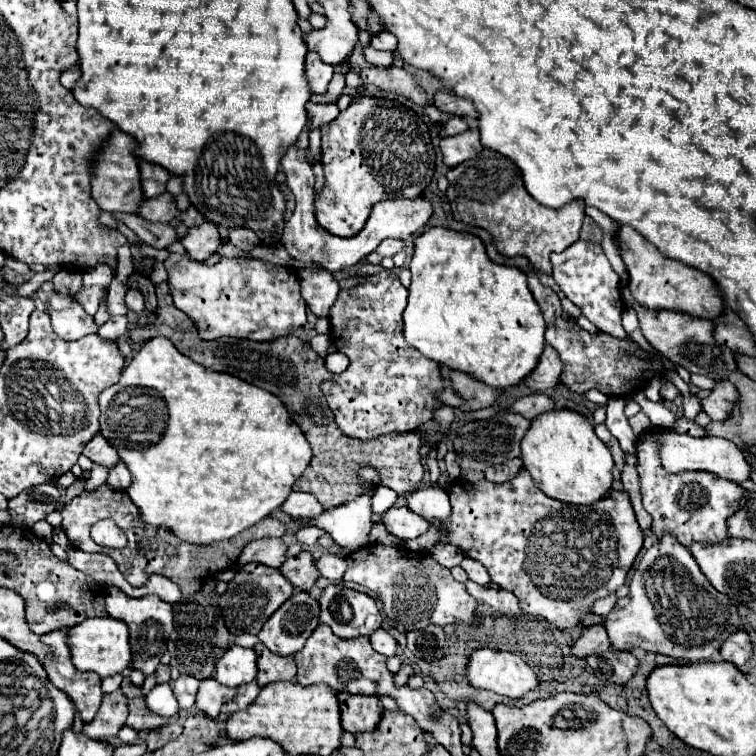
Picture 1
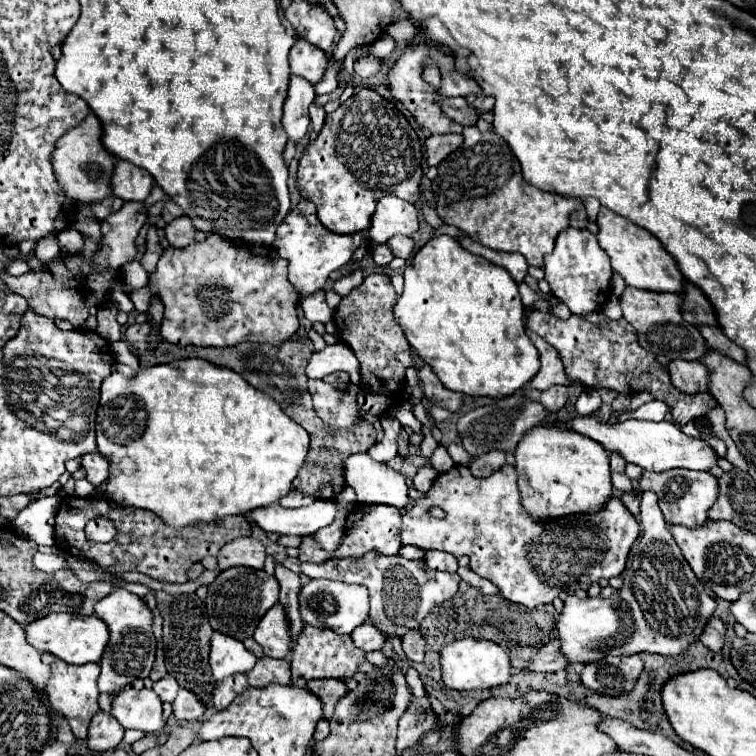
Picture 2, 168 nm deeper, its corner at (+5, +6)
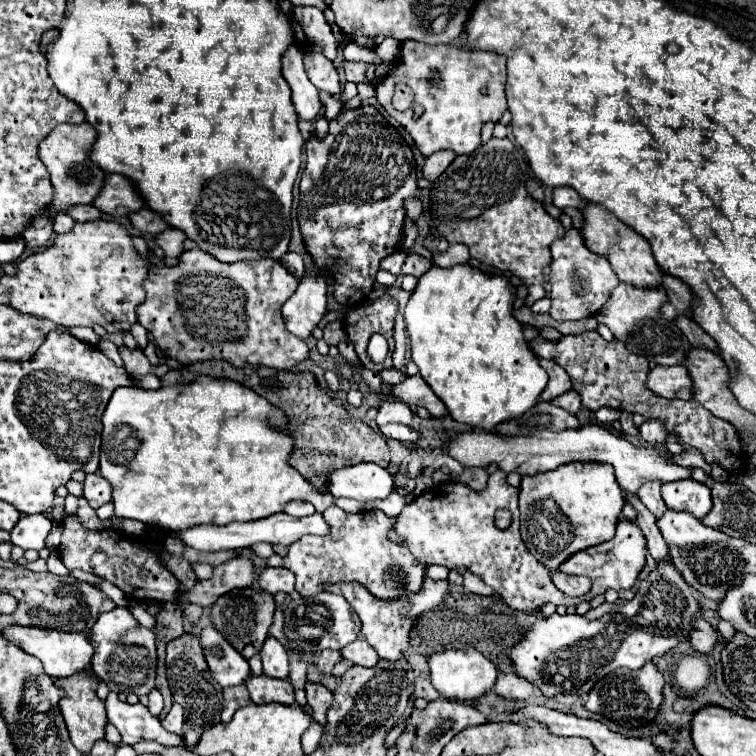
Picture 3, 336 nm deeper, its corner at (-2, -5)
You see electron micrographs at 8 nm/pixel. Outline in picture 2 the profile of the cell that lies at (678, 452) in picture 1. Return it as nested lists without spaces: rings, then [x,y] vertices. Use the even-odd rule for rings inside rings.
[[[594,415],[588,417],[574,417],[566,427],[598,441],[606,451],[618,451],[626,461],[640,465],[642,469],[648,471],[668,471],[674,467],[684,467],[684,469],[698,469],[698,471],[708,471],[712,467],[718,467],[718,453],[704,441],[704,439],[694,439],[682,433],[682,429],[672,423],[672,421],[640,421],[640,419],[626,419],[616,425],[604,423],[596,419]]]

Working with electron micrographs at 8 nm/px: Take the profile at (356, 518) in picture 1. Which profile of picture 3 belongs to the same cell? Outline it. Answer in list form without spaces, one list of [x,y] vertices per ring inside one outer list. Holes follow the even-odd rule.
[[[285,512],[275,514],[275,516],[267,516],[263,520],[257,522],[231,522],[225,526],[211,526],[211,524],[203,524],[203,526],[193,526],[181,532],[175,532],[173,536],[179,538],[183,544],[201,550],[201,552],[219,552],[219,550],[237,550],[237,548],[247,548],[253,546],[257,542],[269,542],[269,544],[283,544],[283,546],[291,546],[295,540],[299,540],[299,536],[305,534],[317,534],[323,536],[327,534],[327,524],[323,520],[321,514],[311,514],[305,518],[293,518]]]

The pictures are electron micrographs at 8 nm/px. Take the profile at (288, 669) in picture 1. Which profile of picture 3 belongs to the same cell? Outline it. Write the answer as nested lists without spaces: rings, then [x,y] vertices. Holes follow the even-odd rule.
[[[249,676],[245,680],[245,686],[249,690],[251,702],[253,704],[295,704],[295,696],[293,696],[293,688],[289,680],[275,680],[269,676]]]

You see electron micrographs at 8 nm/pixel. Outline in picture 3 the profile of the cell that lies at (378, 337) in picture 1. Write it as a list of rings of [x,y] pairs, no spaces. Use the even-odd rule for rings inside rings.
[[[383,296],[375,302],[365,302],[349,312],[345,318],[345,332],[349,340],[355,346],[355,352],[361,360],[361,364],[373,372],[381,372],[385,368],[391,368],[391,354],[395,350],[393,342],[393,326],[395,326],[395,314],[397,314],[397,300],[391,296]],[[371,334],[381,334],[389,342],[389,354],[383,364],[371,362],[367,356],[367,344]]]

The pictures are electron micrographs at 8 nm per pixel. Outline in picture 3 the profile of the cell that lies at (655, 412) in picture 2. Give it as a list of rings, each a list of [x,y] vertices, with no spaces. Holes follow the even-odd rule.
[[[647,420],[641,426],[641,440],[647,444],[653,444],[655,448],[665,448],[672,454],[680,454],[683,449],[678,443],[667,440],[667,432],[659,420]]]

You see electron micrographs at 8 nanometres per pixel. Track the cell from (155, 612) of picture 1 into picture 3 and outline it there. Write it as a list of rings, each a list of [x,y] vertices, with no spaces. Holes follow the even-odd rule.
[[[117,606],[111,612],[99,616],[87,638],[95,648],[91,670],[109,686],[111,692],[121,696],[147,696],[155,688],[155,634],[149,628],[143,628],[125,606]]]

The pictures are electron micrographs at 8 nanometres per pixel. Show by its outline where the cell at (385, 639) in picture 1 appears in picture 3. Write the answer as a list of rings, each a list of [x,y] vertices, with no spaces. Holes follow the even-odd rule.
[[[357,638],[349,646],[341,648],[339,652],[341,652],[341,656],[345,660],[349,660],[351,664],[357,664],[357,666],[371,668],[371,666],[375,666],[379,662],[379,656],[375,656],[375,650],[365,640],[361,640],[361,638]]]

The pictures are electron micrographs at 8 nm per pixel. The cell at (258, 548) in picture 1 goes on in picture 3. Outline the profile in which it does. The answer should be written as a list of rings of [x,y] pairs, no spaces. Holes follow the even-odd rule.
[[[233,558],[213,568],[213,576],[207,580],[199,580],[189,592],[187,600],[199,606],[211,606],[219,596],[231,592],[233,588],[247,588],[255,580],[253,564],[247,558]]]

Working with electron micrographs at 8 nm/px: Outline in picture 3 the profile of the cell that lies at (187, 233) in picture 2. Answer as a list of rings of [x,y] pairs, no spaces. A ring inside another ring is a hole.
[[[167,228],[165,232],[155,236],[155,244],[165,252],[163,260],[167,266],[175,266],[179,262],[179,254],[183,252],[183,232],[175,230],[175,228]]]

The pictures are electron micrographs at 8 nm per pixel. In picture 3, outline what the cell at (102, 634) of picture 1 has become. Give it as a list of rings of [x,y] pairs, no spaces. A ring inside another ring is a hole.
[[[9,626],[1,630],[1,636],[7,638],[9,642],[17,644],[23,652],[27,652],[29,656],[35,656],[41,660],[43,670],[51,676],[51,678],[65,678],[71,674],[81,672],[83,668],[89,666],[91,662],[91,644],[87,640],[87,636],[83,632],[59,632],[59,630],[45,630],[45,628],[31,628],[31,626]]]

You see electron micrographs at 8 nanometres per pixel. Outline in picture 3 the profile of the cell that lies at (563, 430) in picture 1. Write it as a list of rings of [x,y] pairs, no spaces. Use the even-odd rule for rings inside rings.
[[[565,464],[551,472],[539,476],[523,476],[523,486],[519,494],[519,508],[521,508],[521,538],[527,544],[527,550],[541,562],[551,576],[551,582],[557,590],[565,592],[567,596],[583,596],[591,588],[591,580],[583,576],[567,576],[559,572],[559,566],[579,550],[597,546],[601,542],[611,540],[615,536],[615,526],[621,514],[621,492],[619,484],[615,484],[615,474],[607,464]]]

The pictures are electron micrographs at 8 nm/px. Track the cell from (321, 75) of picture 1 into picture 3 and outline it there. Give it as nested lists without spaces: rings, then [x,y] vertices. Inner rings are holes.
[[[307,52],[305,54],[305,70],[309,80],[315,84],[315,88],[329,92],[331,96],[341,92],[341,82],[339,82],[339,74],[333,66],[331,60],[327,60],[323,54],[319,52]]]

